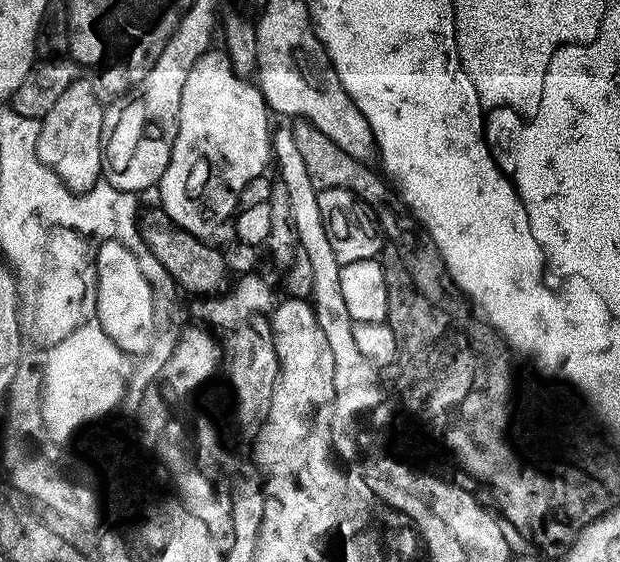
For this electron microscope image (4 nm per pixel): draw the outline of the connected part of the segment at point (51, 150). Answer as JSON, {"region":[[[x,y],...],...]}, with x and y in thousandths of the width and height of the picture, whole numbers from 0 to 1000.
{"region":[[[129,141],[105,160],[79,201],[68,212],[61,247],[66,286],[87,301],[106,333],[135,343],[161,320],[165,295],[165,237],[168,185],[156,173],[152,153]]]}

